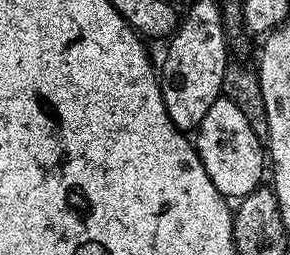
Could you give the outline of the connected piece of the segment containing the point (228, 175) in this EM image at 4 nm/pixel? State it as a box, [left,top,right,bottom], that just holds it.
[193,97,265,201]

